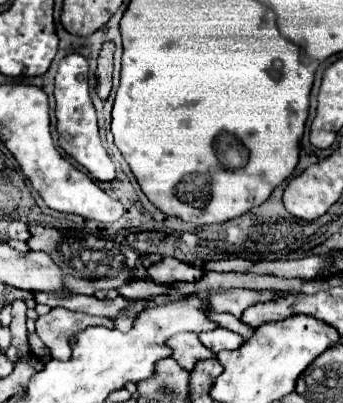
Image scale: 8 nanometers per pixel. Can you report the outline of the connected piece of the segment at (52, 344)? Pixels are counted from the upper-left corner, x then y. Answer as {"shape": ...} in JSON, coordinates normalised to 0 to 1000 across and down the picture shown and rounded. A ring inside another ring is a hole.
{"shape":[[[155,764],[143,779],[108,789],[108,834],[149,868],[149,883],[166,893],[195,896],[210,868],[201,839],[259,809],[312,809],[329,814],[329,794],[259,784],[242,774],[207,774],[190,764]]]}

